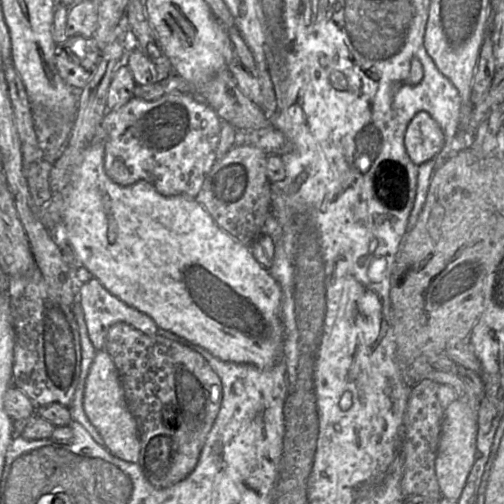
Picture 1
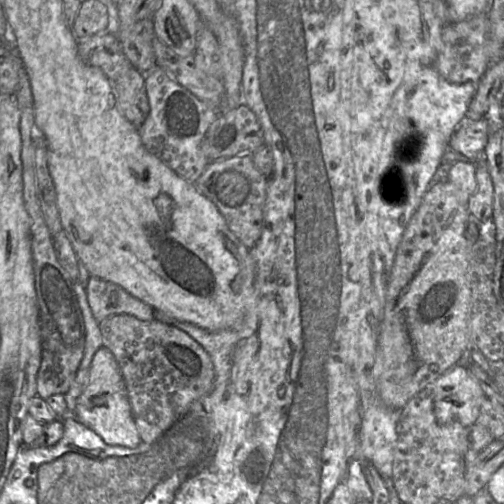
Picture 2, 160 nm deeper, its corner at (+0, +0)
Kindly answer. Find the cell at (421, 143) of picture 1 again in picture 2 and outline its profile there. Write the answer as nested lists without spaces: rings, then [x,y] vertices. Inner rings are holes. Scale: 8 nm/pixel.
[[[485,118],[464,119],[453,133],[449,150],[458,151],[468,159],[478,163],[483,158],[488,141],[488,122]]]

